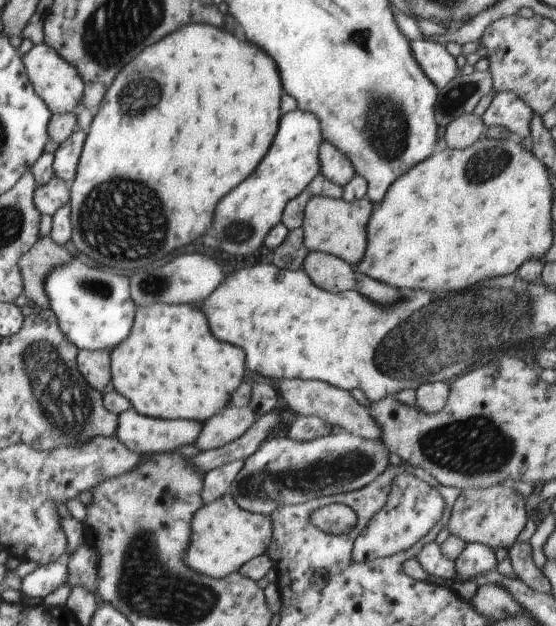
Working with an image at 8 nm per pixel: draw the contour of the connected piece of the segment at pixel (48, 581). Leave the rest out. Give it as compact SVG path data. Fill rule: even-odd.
M65 560L37 566L35 571L22 579L20 592L29 598L45 599L51 592L68 581L68 566Z

